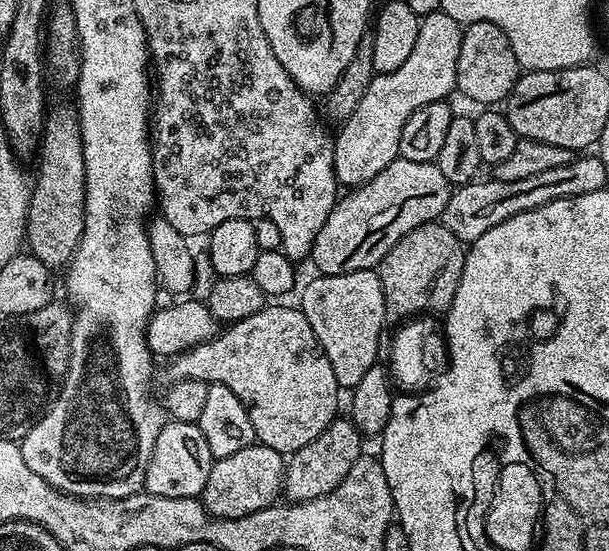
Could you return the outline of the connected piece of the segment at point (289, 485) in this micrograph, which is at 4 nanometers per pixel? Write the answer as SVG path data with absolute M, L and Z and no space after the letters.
M338 417L333 420L311 445L303 445L303 449L294 451L288 456L285 465L285 482L283 484L283 495L286 500L294 503L306 503L315 497L323 497L331 493L351 473L351 465L355 465L357 459L362 458L361 442L363 436L361 431L348 417Z

